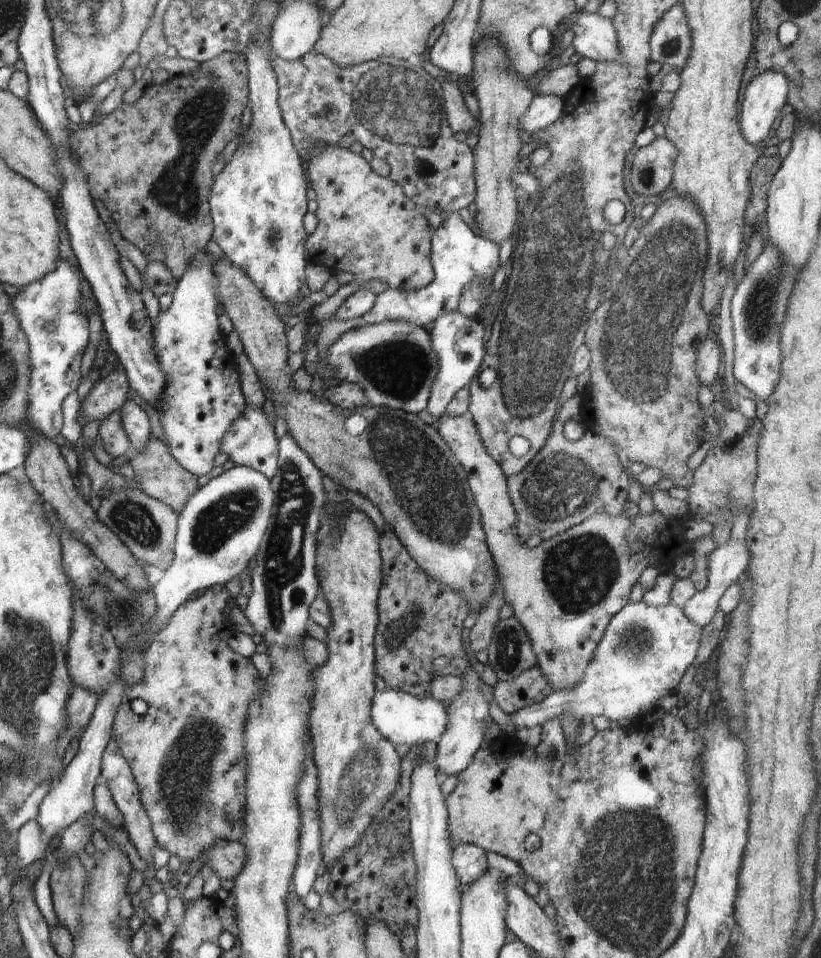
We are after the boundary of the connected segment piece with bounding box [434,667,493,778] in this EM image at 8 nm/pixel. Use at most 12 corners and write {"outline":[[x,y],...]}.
{"outline":[[468,667],[449,706],[434,766],[466,770],[493,721],[483,681]]}

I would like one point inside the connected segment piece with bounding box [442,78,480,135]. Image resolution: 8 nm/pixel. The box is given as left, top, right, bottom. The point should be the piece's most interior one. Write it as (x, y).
(460, 119)

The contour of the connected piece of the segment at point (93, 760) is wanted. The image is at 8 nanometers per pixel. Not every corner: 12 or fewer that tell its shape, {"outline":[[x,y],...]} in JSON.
{"outline":[[126,684],[96,703],[76,755],[44,796],[46,842],[96,814],[94,786]]}

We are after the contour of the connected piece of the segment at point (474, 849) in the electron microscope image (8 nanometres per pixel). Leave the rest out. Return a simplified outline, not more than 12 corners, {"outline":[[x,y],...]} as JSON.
{"outline":[[459,844],[452,866],[460,883],[470,885],[486,874],[486,853]]}

